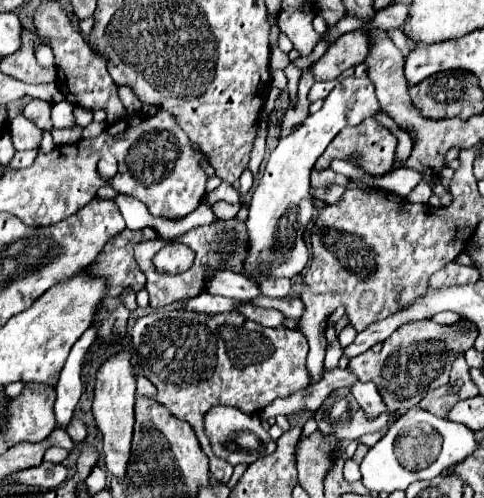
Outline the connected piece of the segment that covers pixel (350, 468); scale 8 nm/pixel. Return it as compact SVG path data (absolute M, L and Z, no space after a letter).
M347 460L345 468L343 468L343 476L347 482L355 482L361 480L361 472L359 472L359 464L355 460Z

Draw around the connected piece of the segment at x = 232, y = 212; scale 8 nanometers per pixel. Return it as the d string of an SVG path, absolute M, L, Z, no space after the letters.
M217 202L217 204L213 204L213 210L215 210L215 214L217 214L217 218L221 218L221 220L229 220L229 218L235 218L237 216L237 212L241 210L241 202L239 204L227 204L227 202Z

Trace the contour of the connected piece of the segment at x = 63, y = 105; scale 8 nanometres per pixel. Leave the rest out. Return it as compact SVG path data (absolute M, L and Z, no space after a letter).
M61 100L61 102L55 102L51 104L51 122L55 128L67 128L67 126L73 126L75 122L71 122L71 102L67 100Z

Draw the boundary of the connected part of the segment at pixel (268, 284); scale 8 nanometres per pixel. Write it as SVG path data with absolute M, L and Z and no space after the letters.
M263 278L261 282L261 292L263 296L269 296L269 298L285 298L289 290L291 290L291 284L285 278Z

